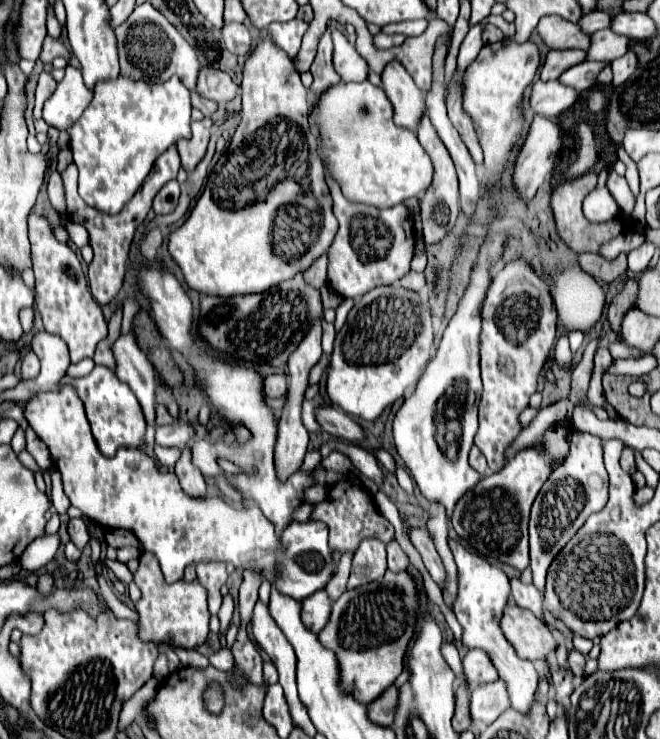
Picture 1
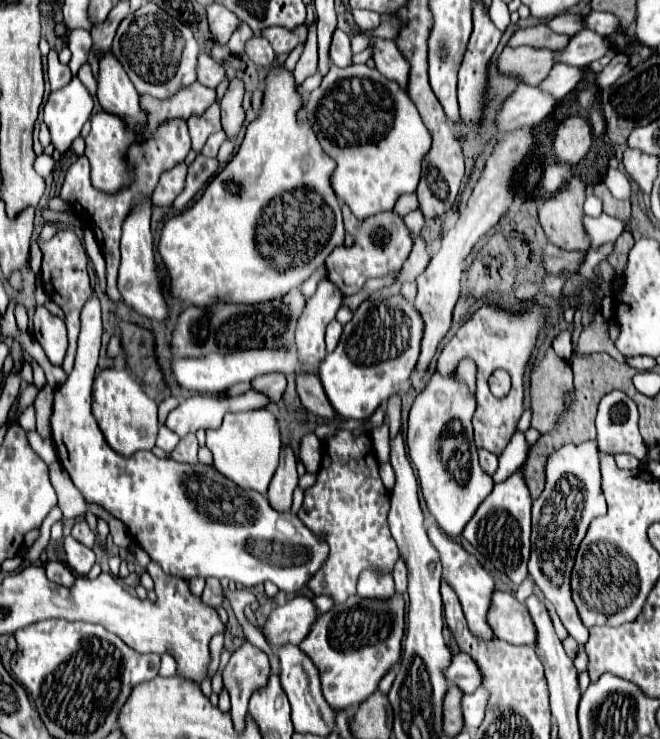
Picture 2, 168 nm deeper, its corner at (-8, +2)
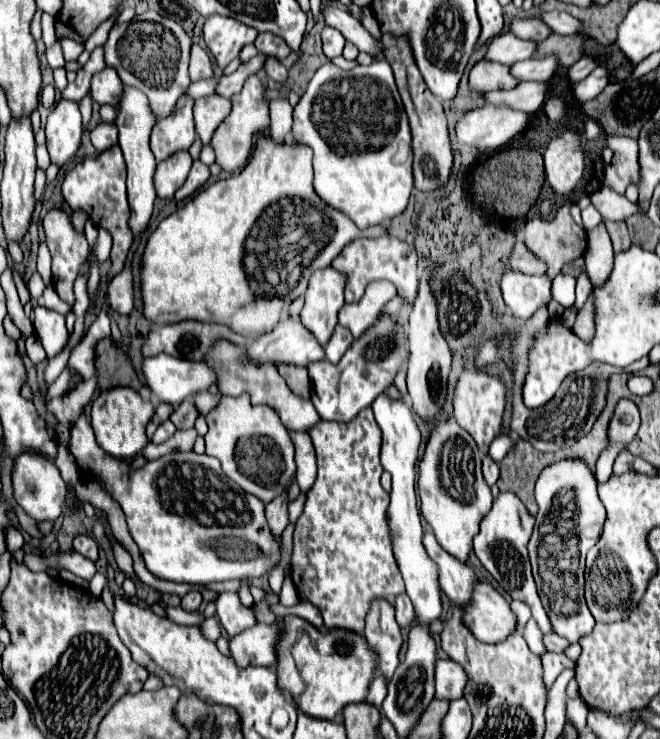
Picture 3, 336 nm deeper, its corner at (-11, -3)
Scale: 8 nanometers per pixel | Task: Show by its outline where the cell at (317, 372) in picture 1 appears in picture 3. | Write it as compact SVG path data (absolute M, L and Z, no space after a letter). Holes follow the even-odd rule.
M186 399L184 403L180 403L176 409L174 409L174 413L170 415L170 421L180 429L180 431L184 431L184 429L192 429L194 427L194 421L200 417L200 411L196 409L196 405L194 405L194 401L192 399Z

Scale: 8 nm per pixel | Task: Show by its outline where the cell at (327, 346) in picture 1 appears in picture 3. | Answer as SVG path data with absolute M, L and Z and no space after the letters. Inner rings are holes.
M338 325L338 327L334 329L334 335L330 337L330 341L328 341L328 345L326 345L326 359L332 361L332 363L338 363L340 357L344 355L344 351L350 347L352 341L354 341L352 333L350 333L348 329L344 329L344 327Z

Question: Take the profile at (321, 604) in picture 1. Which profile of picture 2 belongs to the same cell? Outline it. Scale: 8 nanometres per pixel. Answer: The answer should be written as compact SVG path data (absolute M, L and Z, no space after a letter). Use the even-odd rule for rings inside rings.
M295 596L283 606L277 606L265 620L261 632L273 648L285 644L299 644L309 626L315 622L315 606L305 596Z

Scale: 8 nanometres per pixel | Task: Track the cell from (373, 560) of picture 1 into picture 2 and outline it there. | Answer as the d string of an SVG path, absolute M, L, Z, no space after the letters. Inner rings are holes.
M361 574L357 584L357 596L367 600L389 600L395 594L393 590L393 578L391 574L379 576L379 574Z

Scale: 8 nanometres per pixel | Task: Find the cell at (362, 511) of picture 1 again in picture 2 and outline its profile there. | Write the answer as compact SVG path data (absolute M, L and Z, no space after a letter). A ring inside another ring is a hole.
M337 430L333 436L323 440L323 460L321 468L317 472L317 480L311 488L305 490L303 506L299 510L299 520L317 536L325 536L325 542L329 546L329 556L323 562L321 570L313 574L313 578L307 582L307 588L319 596L325 594L333 598L335 604L345 602L349 596L355 596L357 578L363 570L371 570L375 574L391 574L395 562L399 560L397 544L393 542L393 536L389 534L389 526L385 522L385 514L389 512L389 492L385 490L381 478L379 478L379 460L373 448L373 440L369 434L353 436L349 430Z

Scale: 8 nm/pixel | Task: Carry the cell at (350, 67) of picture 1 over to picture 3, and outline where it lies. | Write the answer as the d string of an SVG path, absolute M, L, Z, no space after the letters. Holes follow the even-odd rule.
M326 27L322 31L322 41L324 41L324 55L328 59L334 59L334 57L340 57L342 51L344 51L344 45L346 45L346 39L332 27Z

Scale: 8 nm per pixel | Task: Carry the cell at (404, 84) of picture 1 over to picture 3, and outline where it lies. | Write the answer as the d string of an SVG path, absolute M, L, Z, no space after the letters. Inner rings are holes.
M324 5L322 11L324 11L324 17L326 17L326 25L338 29L346 37L346 41L354 43L362 53L368 53L374 59L382 59L384 57L382 43L378 39L374 39L362 27L362 23L356 17L352 17L348 11L338 9L338 7L330 7L330 5Z

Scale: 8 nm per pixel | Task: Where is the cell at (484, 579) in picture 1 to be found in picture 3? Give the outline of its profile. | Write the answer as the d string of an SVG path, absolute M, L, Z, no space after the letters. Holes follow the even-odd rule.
M434 531L424 533L424 547L440 569L440 589L454 605L468 605L472 601L472 587L478 583L476 571L468 563L460 563L454 555L448 555L448 551L438 545Z

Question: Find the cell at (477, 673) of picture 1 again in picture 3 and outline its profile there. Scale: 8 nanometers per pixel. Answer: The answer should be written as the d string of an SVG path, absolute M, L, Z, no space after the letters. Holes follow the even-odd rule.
M442 657L436 661L436 699L460 699L468 683L466 671L452 659Z

